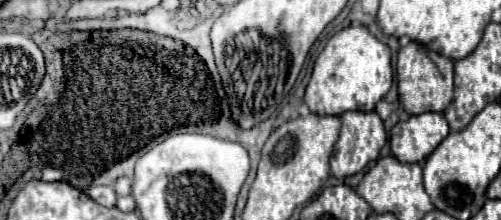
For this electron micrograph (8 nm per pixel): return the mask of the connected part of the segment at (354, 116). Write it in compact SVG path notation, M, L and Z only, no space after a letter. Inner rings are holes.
M345 112L341 116L341 134L335 144L335 152L331 156L331 174L337 180L353 176L361 172L369 162L373 164L379 158L383 144L387 142L387 134L381 118L375 112Z

